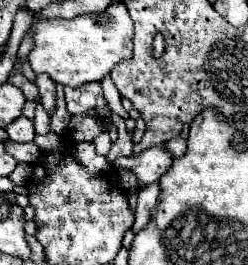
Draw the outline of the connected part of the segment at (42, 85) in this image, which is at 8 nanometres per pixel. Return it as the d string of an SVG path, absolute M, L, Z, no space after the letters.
M43 73L43 75L35 75L35 85L39 87L41 105L45 107L47 113L51 113L55 109L55 81L51 81L51 77Z

